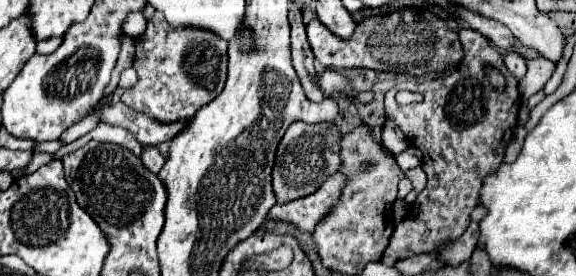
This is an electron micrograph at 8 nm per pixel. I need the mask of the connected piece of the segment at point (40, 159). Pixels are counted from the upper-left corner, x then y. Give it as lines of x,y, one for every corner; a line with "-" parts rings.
36,151
36,153
34,153
34,157
32,157
32,161
30,161
30,165
28,165
28,169
26,169
26,171
22,171
22,173
32,173
32,171
36,171
38,167
42,167
42,165
50,163
52,159
54,159
54,155
52,155
52,153

